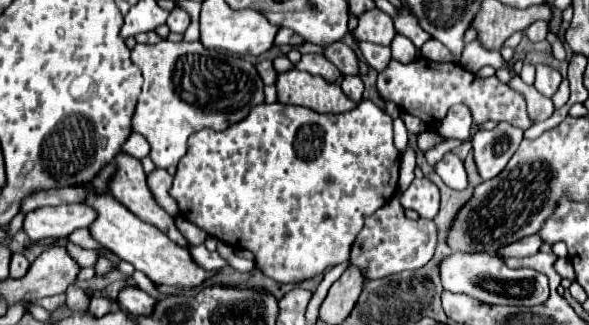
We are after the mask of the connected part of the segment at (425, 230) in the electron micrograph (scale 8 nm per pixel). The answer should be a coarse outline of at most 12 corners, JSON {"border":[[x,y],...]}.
{"border":[[393,197],[351,245],[365,279],[421,269],[435,223],[407,219]]}

